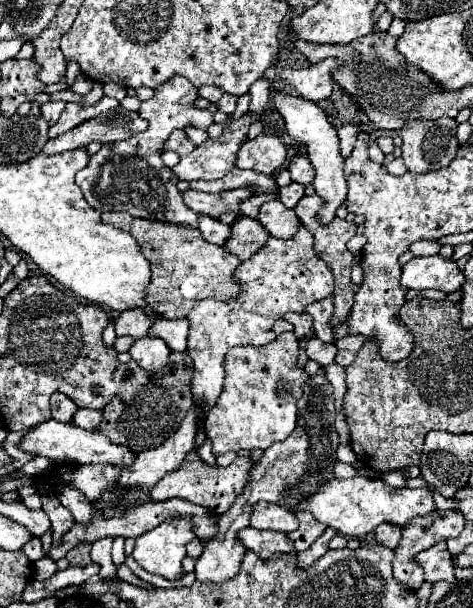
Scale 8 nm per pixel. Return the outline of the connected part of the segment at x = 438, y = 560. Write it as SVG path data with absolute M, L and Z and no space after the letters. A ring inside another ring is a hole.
M436 543L434 547L418 553L416 561L424 567L425 581L454 581L450 551L446 549L446 543Z

